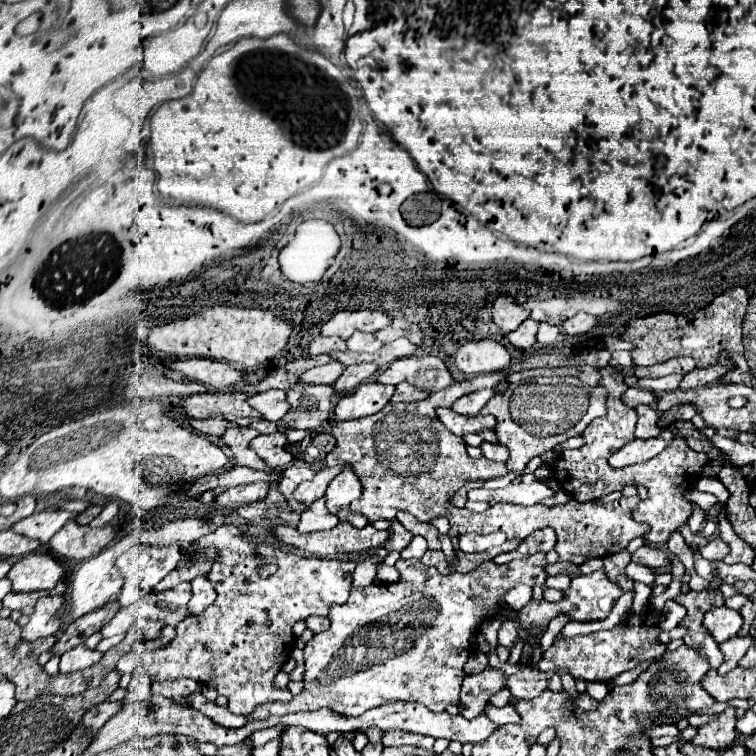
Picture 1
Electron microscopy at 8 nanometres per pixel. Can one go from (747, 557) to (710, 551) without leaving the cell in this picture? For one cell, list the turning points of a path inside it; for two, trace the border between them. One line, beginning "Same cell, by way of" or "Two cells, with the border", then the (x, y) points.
Two cells, with the border (717, 535), (718, 537), (721, 537), (729, 545), (729, 548), (731, 549), (730, 552), (725, 556), (725, 558), (723, 558), (723, 561)

